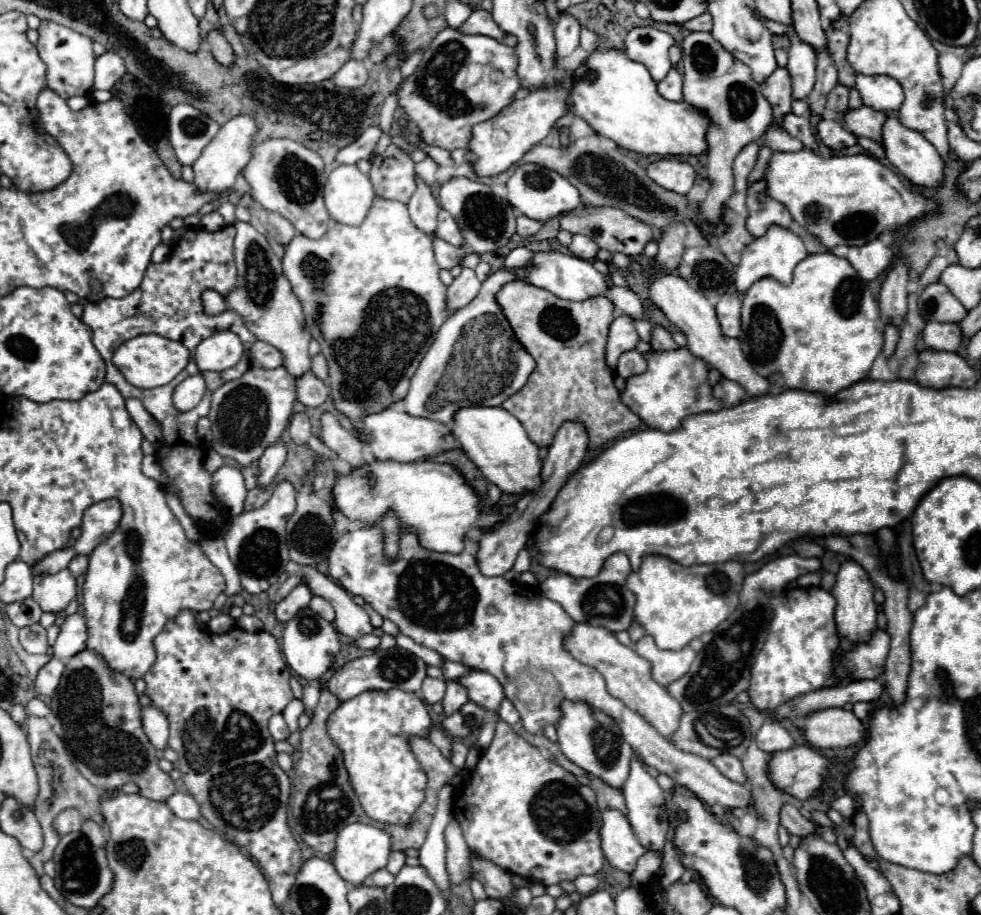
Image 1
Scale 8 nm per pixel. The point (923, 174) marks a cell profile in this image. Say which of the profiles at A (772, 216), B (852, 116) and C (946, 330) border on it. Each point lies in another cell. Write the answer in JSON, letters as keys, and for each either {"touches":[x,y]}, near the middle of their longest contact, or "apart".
{"A":"apart","B":{"touches":[881,128]},"C":"apart"}

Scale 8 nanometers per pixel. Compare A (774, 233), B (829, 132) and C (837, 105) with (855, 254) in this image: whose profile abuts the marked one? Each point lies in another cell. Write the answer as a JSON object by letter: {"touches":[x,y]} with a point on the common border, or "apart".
{"A":"apart","B":"apart","C":"apart"}

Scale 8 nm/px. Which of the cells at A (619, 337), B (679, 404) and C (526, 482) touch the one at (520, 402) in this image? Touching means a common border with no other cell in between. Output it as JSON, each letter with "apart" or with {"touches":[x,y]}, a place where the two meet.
{"A":{"touches":[606,343]},"B":{"touches":[631,409]},"C":{"touches":[522,424]}}

